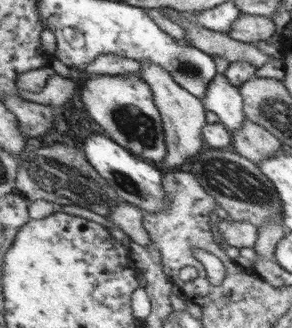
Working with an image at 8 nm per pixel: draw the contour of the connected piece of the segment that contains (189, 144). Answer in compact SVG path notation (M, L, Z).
M139 60L141 63L141 73L143 80L151 87L155 105L157 105L163 130L165 133L165 145L167 145L167 156L161 162L163 168L170 170L170 167L177 168L183 162L187 162L189 158L195 157L196 153L203 148L203 126L207 124L207 110L203 107L201 99L194 94L187 92L185 88L181 88L169 74L165 68L161 68L159 64L151 64L147 60Z

